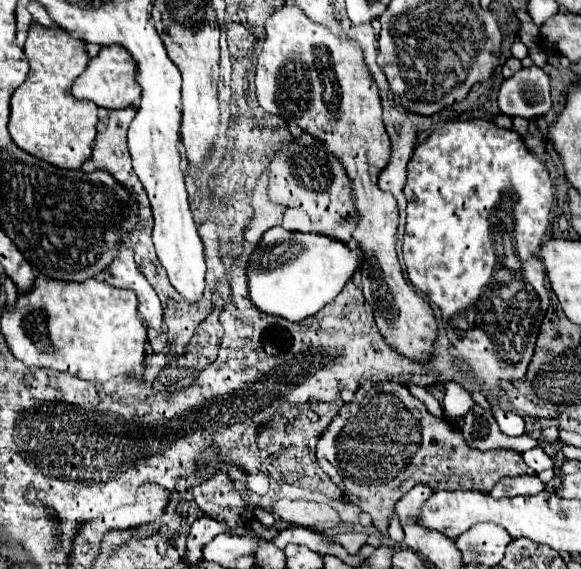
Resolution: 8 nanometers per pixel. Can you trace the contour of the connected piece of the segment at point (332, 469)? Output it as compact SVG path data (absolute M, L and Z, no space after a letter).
M379 381L365 385L363 403L345 403L339 409L317 441L317 461L331 481L361 511L373 517L373 525L381 533L387 533L395 503L417 483L427 483L433 491L475 489L489 493L505 475L535 475L525 465L521 453L509 449L471 449L453 423L429 413L401 383Z

